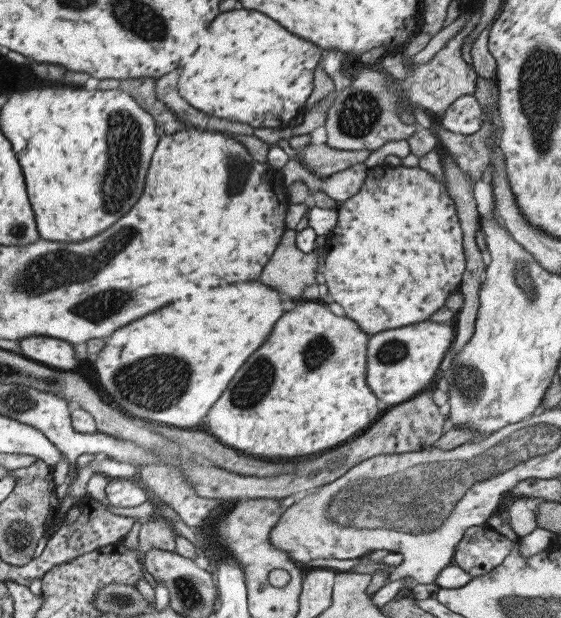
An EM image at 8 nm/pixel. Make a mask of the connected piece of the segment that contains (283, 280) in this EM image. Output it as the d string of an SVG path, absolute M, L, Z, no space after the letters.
M293 229L285 230L260 275L264 285L278 291L285 298L302 297L308 286L318 285L312 273L317 265L317 255L302 253L295 246L295 233Z

